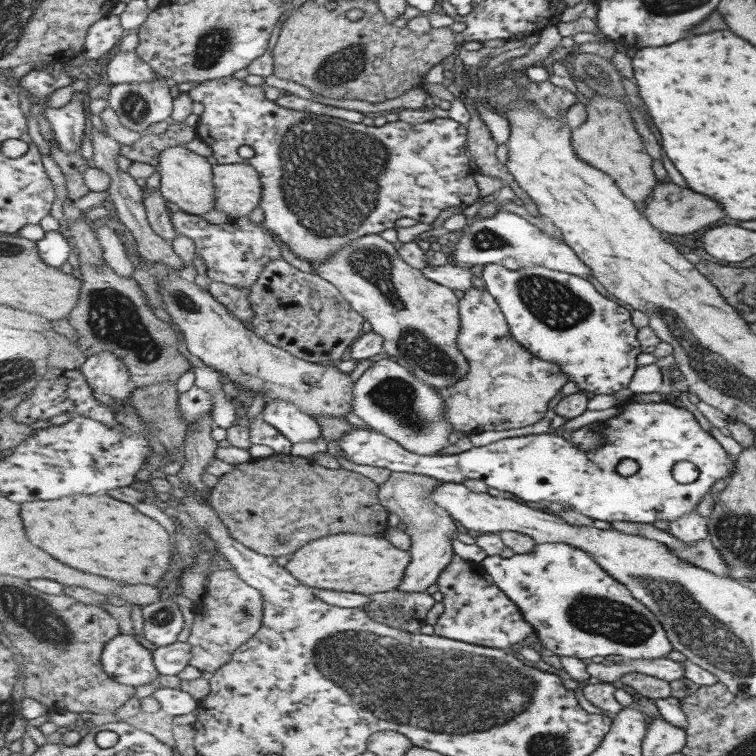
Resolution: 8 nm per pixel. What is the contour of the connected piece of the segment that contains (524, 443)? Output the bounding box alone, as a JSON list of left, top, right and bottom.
[339,398,733,524]

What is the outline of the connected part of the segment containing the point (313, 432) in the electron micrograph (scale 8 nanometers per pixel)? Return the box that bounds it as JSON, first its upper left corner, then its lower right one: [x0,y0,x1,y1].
[259,399,323,442]

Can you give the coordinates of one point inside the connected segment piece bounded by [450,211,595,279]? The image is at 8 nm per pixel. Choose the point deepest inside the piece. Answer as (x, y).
(486, 241)

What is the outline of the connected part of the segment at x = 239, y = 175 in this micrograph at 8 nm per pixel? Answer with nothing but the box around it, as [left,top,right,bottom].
[213,164,263,218]

